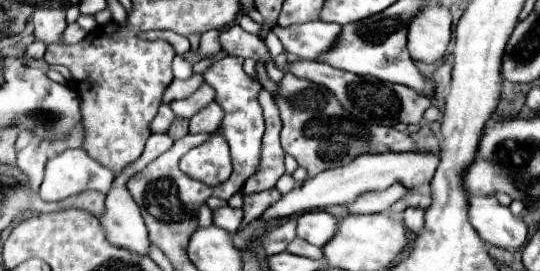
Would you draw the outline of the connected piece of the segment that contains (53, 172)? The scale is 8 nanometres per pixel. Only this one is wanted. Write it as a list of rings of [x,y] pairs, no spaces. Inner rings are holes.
[[[68,149],[46,163],[46,175],[40,185],[40,197],[44,201],[62,201],[70,195],[82,193],[82,191],[100,191],[104,195],[110,193],[112,181],[116,179],[116,173],[110,173],[108,167],[100,165],[98,161],[92,161],[84,149]]]

